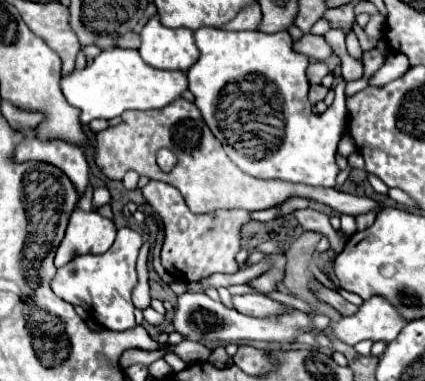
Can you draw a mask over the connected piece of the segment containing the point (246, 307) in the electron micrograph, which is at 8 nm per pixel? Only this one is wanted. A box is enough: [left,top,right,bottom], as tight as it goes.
[232,294,284,318]

